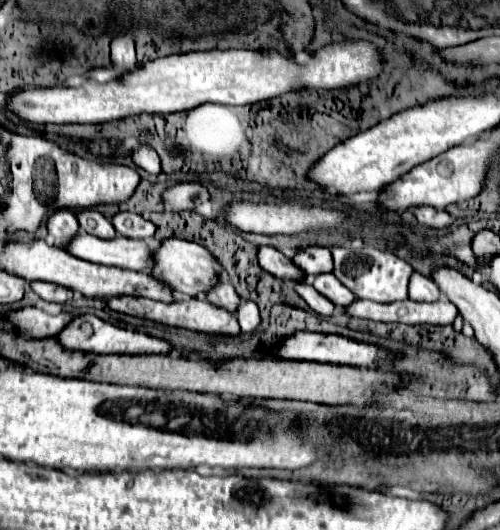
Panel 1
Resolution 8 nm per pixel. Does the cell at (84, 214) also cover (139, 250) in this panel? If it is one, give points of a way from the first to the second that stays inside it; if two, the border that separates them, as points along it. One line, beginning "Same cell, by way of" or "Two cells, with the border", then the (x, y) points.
Two cells, with the border (80, 230), (86, 231), (88, 234), (91, 235), (96, 235), (101, 239), (114, 239), (116, 237), (116, 234)

